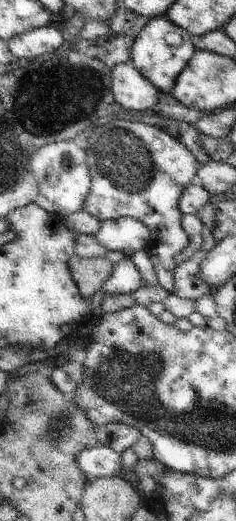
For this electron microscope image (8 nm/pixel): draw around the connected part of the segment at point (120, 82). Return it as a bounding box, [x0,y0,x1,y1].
[112,61,164,111]

